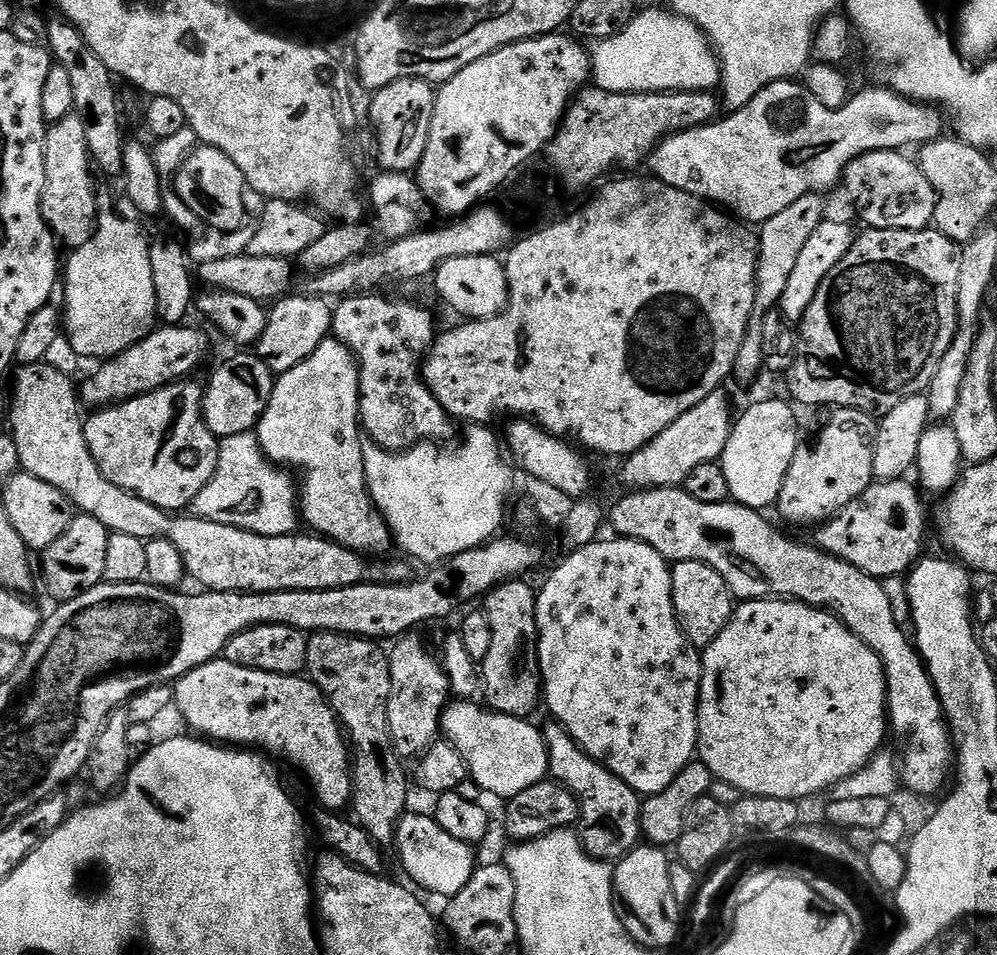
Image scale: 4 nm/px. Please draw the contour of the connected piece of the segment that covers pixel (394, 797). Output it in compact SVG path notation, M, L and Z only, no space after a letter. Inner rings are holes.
M314 632L308 636L308 649L306 650L306 669L307 679L312 683L317 684L321 692L328 697L328 704L336 711L336 718L340 722L341 729L346 733L347 739L350 741L350 759L352 761L352 798L350 801L350 812L356 823L361 824L370 834L370 838L374 838L374 842L381 846L388 846L396 839L396 827L400 824L401 818L409 811L408 808L408 784L410 788L410 772L406 767L405 761L396 753L396 747L392 741L390 734L390 718L388 717L388 703L390 702L390 690L392 689L392 679L390 678L390 666L388 665L389 653L384 652L379 643L375 640L367 640L364 636L347 636L341 632Z

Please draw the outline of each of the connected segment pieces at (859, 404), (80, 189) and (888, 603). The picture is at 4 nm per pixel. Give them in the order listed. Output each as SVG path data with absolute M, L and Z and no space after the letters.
M934 226L922 230L898 230L897 228L868 228L864 233L853 239L850 250L826 274L822 286L818 286L818 294L814 294L814 302L810 302L810 310L806 310L804 319L798 325L798 343L803 346L806 358L798 370L800 385L790 393L791 399L801 406L807 406L812 400L821 400L825 406L838 408L856 408L867 412L873 418L885 416L902 398L910 398L927 393L930 382L938 370L938 362L950 350L952 340L956 337L956 295L958 294L958 262L960 261L961 245L955 240L946 238Z
M75 114L62 118L56 124L48 124L44 134L46 158L46 186L40 195L42 218L48 223L52 235L65 249L75 250L86 246L96 229L96 188L92 185L94 165L88 155L86 126Z
M680 486L632 490L624 495L628 496L622 497L610 508L610 524L612 520L617 537L649 544L669 562L706 562L714 570L718 570L722 578L726 578L726 586L730 586L737 601L769 598L798 600L811 608L823 608L843 620L845 626L858 638L862 638L862 642L866 642L866 646L870 646L884 664L888 683L888 723L893 733L908 736L908 748L912 751L905 754L904 760L902 756L903 787L908 787L920 796L939 797L945 791L944 783L950 780L950 773L954 768L954 745L948 721L944 718L944 707L940 704L936 688L928 676L928 669L920 659L920 653L916 651L909 633L907 636L900 629L896 612L892 609L892 600L877 577L867 576L862 570L850 566L850 562L842 562L837 556L820 551L815 543L799 544L798 541L783 536L778 529L772 528L763 511L747 508L744 504L729 502L706 506L706 502L690 498L690 494L686 494Z

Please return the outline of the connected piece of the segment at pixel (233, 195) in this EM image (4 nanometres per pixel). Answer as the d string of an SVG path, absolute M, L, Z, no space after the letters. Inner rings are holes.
M207 146L193 148L180 165L174 183L174 191L180 195L182 202L186 202L186 206L190 206L190 210L194 210L194 214L201 217L214 231L233 232L245 227L244 175L238 166L234 166L234 162L230 162L230 158L226 158L222 149Z

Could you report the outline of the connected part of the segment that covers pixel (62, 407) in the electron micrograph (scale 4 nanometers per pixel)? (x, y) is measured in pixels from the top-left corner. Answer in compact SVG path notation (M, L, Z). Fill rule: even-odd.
M52 362L42 364L26 364L15 369L16 385L10 391L10 435L14 438L14 446L18 446L18 458L20 459L20 467L23 471L28 472L34 478L42 478L42 482L50 482L50 486L54 486L58 490L62 490L62 494L67 496L72 501L73 505L83 515L93 516L102 522L102 526L108 528L109 533L117 532L118 534L131 534L134 538L142 541L149 540L169 540L174 542L174 546L178 549L178 554L182 554L182 562L184 563L185 573L189 577L192 576L200 583L201 589L210 592L273 592L274 590L334 590L335 588L345 588L346 586L354 586L355 584L406 584L413 579L413 565L407 559L399 558L400 560L388 560L389 558L369 558L359 552L351 552L348 548L343 548L341 544L335 544L333 540L327 539L319 534L307 534L308 536L300 536L301 534L293 534L290 536L263 536L262 534L254 534L245 528L235 528L235 526L226 526L222 522L214 522L213 520L203 520L200 516L191 514L173 514L162 510L158 506L154 506L154 502L146 502L146 498L138 498L132 492L122 490L122 486L114 486L114 482L110 482L110 478L106 478L102 474L102 470L98 470L98 462L94 462L94 458L90 454L90 446L86 446L86 434L84 433L85 417L80 416L80 408L82 409L82 401L78 395L77 385L72 385L72 380L60 368L55 368Z

